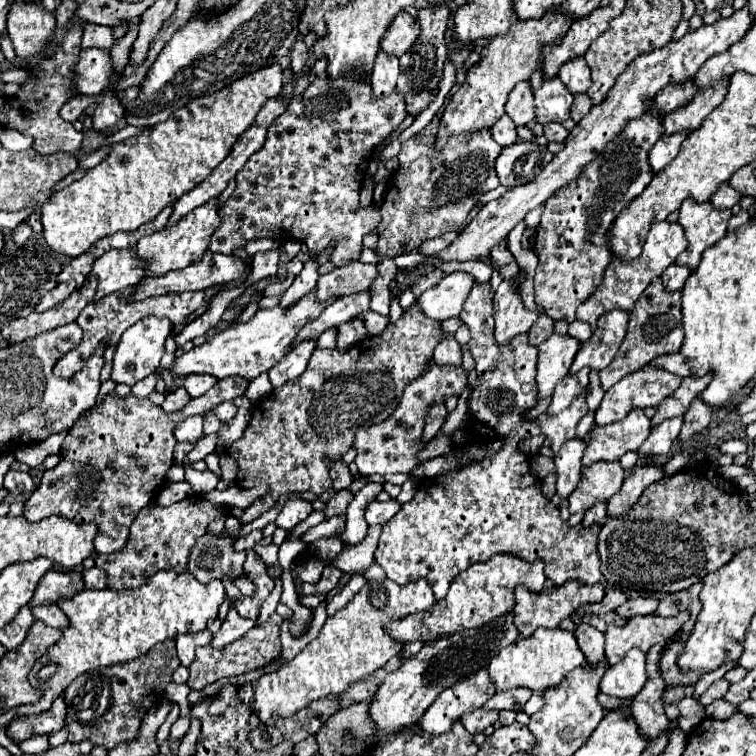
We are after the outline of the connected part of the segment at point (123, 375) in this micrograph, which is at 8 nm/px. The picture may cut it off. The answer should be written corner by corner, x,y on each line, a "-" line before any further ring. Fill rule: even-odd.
142,318
142,322
136,322
134,326
130,326
122,334
122,338
116,346
112,380
116,384
134,386
136,382
144,380
148,374
152,374
160,364
160,358
164,354
164,342
170,336
170,332
172,332
172,326
170,326
170,322
166,322
166,318
162,318
162,320
160,318

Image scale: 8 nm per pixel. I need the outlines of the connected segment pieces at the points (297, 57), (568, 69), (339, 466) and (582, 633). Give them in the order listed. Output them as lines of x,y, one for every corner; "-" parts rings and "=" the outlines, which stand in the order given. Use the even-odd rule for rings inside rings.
296,40
296,44
292,46
292,52
290,52
292,70
296,74
302,74
304,66
306,66
306,60
308,60
308,54
310,54
310,48
304,44
304,40
=
574,58
562,66
558,78
566,84
572,94
582,94
590,88
590,68
584,58
=
334,462
334,466
330,466
330,476
332,476
332,488
336,492
350,488
350,484
354,482
354,478
344,462
=
578,622
578,630
574,632
574,636
586,656
588,666
598,666
604,660
604,634
590,624

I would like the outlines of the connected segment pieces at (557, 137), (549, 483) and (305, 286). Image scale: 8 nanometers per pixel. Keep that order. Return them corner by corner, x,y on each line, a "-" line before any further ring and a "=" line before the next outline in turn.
550,122
550,124
546,124
544,126
544,136
550,140
550,142
564,142
566,138
568,138
568,130
562,126
562,124
558,124
558,122
=
548,474
546,478
542,478
542,494
550,500
556,496
556,474
=
314,260
304,264
304,270
294,278
292,286
284,292
282,300
280,300
280,308
290,308
298,302
298,298
304,298
308,292
312,292
316,288
318,282
318,264

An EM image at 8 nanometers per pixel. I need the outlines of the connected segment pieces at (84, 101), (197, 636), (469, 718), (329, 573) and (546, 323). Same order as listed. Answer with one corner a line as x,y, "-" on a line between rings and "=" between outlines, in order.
101,93
96,94
96,96
84,96
84,94
82,94
82,96
72,98
70,102
64,104
64,108
62,108
62,118
68,122
76,122
80,118
82,110
86,110
90,104
94,104
100,95
=
210,630
178,634
176,636
176,650
182,666
189,667
194,662
194,650
198,646
206,646
212,642
=
474,710
474,714
466,714
466,718
462,718
462,726
472,734
480,734
484,732
488,726
492,726
498,720
498,712
486,712
482,710
=
327,565
325,566
322,577
318,583
302,583
301,594
327,594
337,586
342,574
343,572
334,565
=
540,316
538,322
530,328
528,338
530,338
530,344
532,346
538,346
544,340
548,340
552,334
554,334
554,320
548,318
548,316

